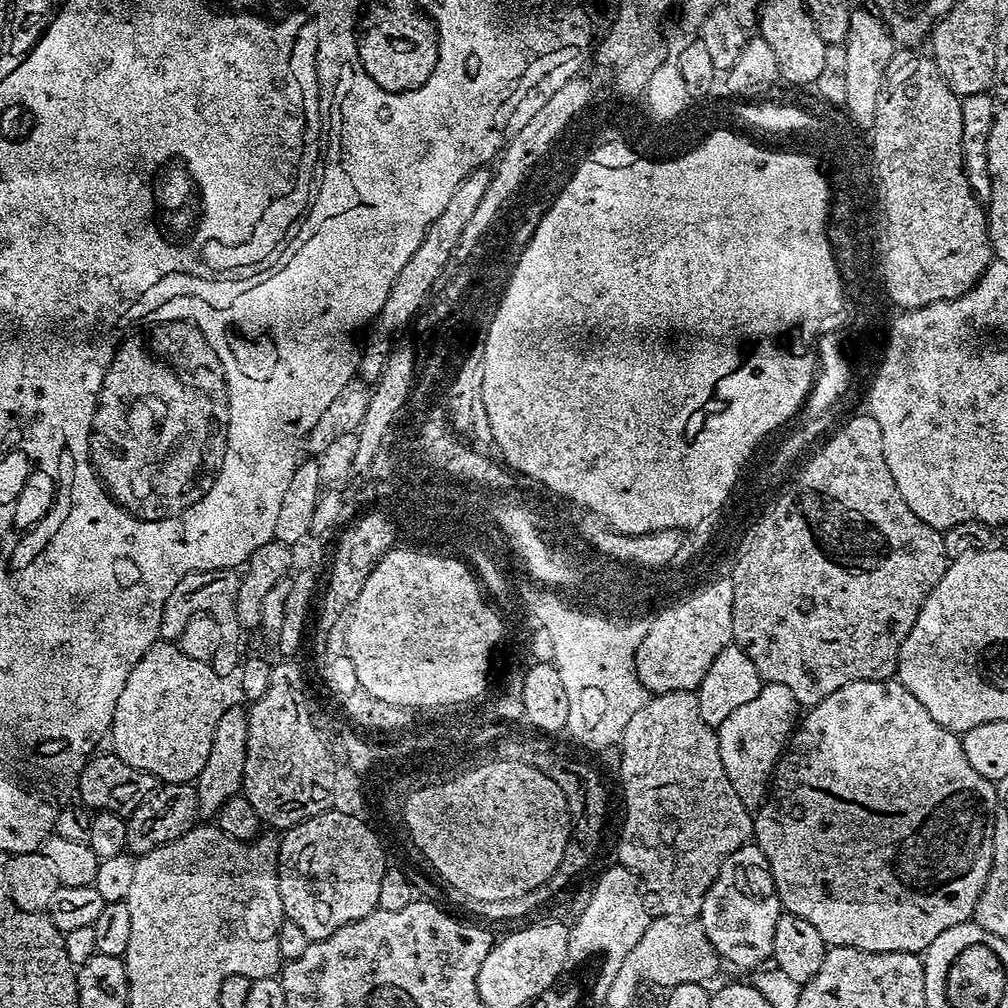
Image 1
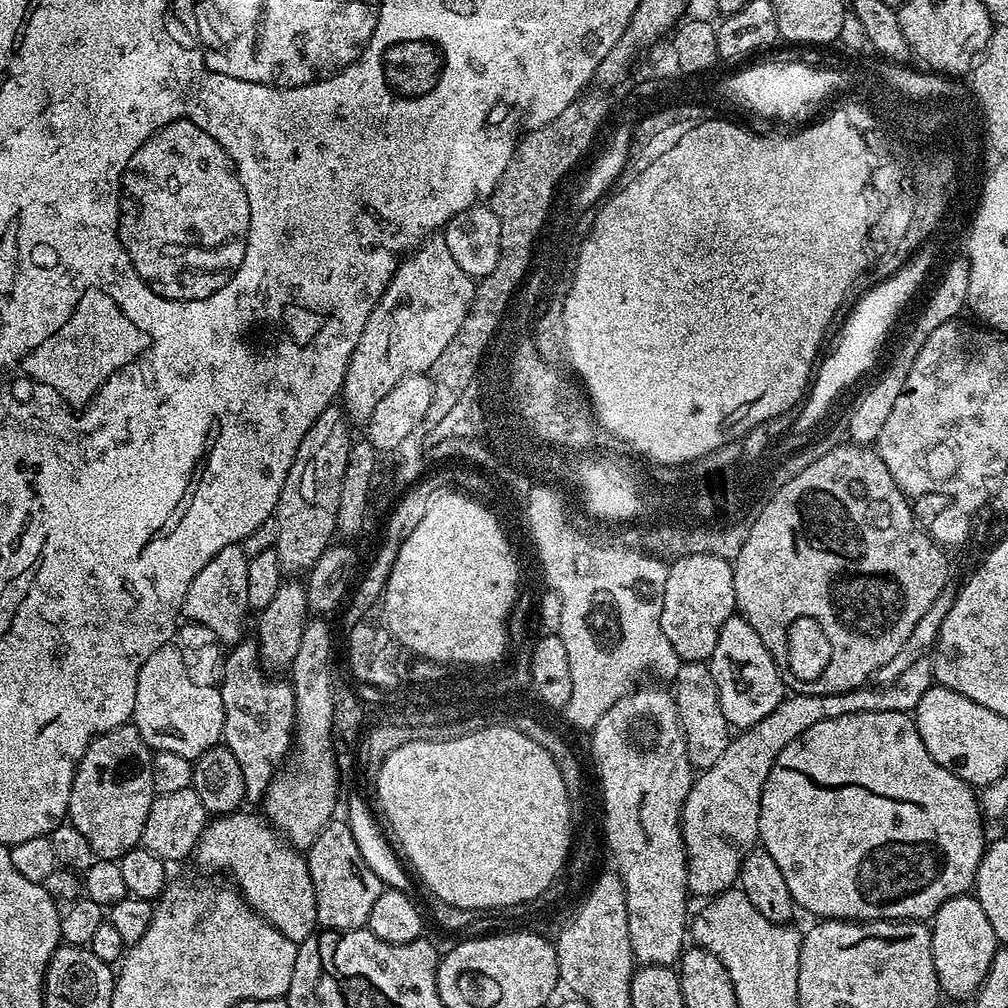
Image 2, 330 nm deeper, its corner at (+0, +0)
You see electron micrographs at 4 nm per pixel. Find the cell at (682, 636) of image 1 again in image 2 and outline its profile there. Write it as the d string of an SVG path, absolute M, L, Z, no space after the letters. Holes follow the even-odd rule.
M683 554L674 560L671 570L662 632L681 661L707 662L712 658L714 646L718 646L722 626L736 612L732 564L714 554Z

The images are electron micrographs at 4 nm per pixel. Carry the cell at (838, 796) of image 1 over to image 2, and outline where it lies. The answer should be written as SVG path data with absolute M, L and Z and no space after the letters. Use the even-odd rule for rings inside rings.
M855 712L842 714L842 718L826 718L826 722L814 722L810 730L798 734L782 754L770 766L770 774L762 790L758 830L759 843L778 862L782 875L786 877L786 886L790 886L790 894L794 898L797 909L809 912L812 918L825 920L919 920L927 921L936 915L938 909L947 900L955 896L963 896L976 883L976 871L980 860L984 857L986 839L984 840L986 821L980 814L980 801L973 785L958 778L946 766L938 766L934 758L930 758L930 750L922 742L918 734L915 719L907 712Z

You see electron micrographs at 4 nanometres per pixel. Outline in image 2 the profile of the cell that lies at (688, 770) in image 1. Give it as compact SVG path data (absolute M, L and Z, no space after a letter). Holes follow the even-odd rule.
M699 660L681 663L674 681L674 695L680 725L688 743L688 758L697 769L709 768L718 762L718 758L722 758L722 750L726 750L730 725L726 722L726 714L722 714L722 706L718 702L718 686L714 686L712 671L707 663Z

